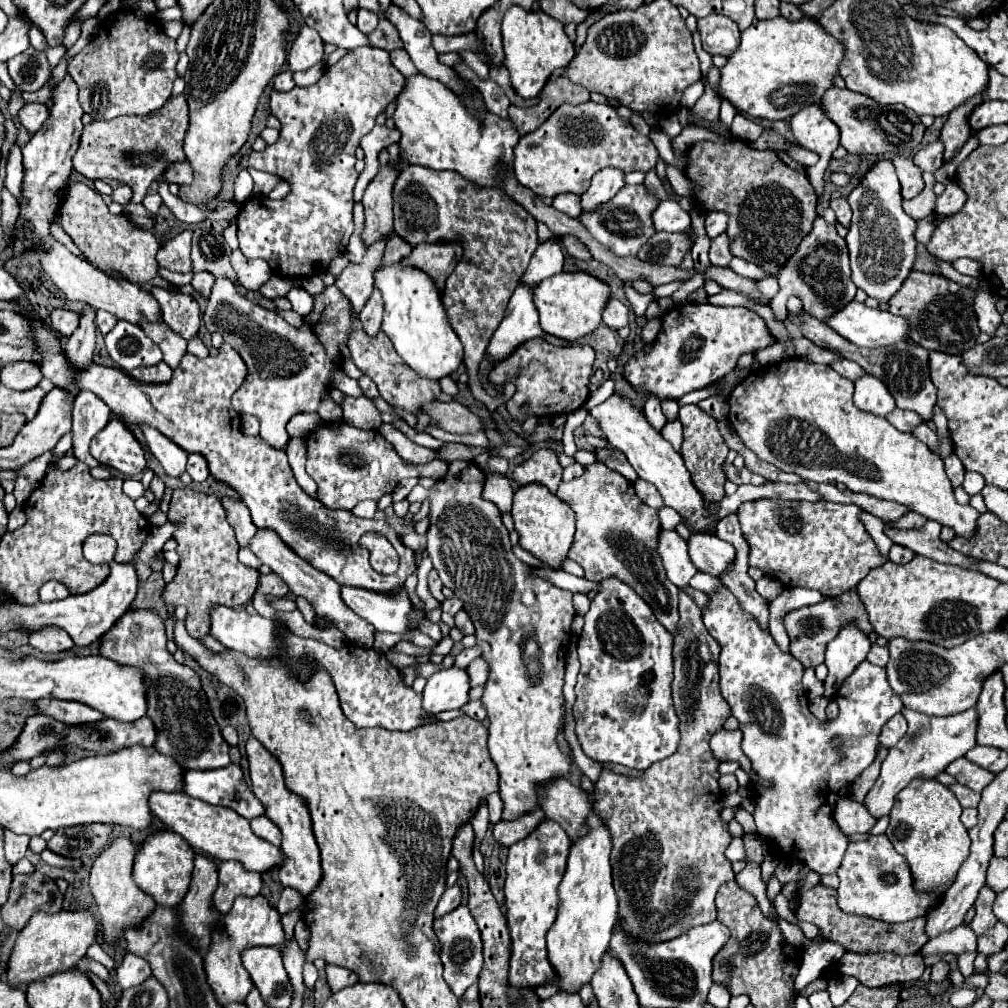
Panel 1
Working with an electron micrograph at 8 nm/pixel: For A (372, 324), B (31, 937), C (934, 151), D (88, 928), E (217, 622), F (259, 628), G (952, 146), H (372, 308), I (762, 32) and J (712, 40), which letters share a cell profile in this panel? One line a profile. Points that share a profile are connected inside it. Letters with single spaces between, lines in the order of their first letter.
A H
B D
C
E F
G
I
J

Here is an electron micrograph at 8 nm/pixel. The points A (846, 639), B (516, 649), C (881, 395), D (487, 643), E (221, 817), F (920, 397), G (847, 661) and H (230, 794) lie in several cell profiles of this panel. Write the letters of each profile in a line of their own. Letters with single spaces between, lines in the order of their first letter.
A G
B D
C
E
F
H

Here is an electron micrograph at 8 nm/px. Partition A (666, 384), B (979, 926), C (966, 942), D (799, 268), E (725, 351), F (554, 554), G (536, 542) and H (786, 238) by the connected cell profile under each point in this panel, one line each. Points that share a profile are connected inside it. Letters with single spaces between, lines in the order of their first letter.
A E
B
C
D
F G
H

